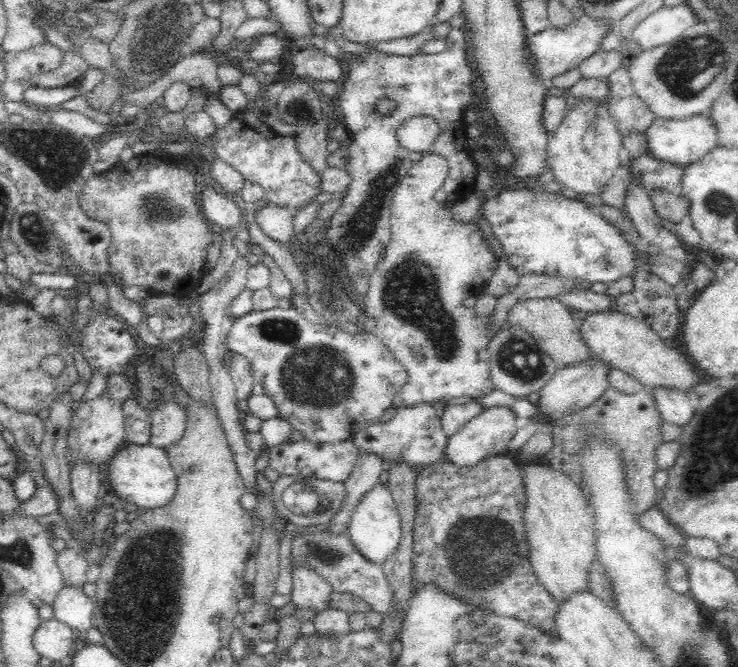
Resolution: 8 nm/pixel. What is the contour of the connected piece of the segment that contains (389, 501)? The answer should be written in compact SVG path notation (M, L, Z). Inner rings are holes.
M378 483L367 493L368 496L364 496L364 500L360 500L360 504L352 516L352 521L348 525L348 533L352 545L360 552L360 555L383 568L383 564L394 554L400 544L402 518L395 507L388 485L385 487Z

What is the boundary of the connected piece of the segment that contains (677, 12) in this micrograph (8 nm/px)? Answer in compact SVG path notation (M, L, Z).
M684 3L661 7L636 26L633 41L640 45L642 51L664 46L679 39L688 28L698 22L700 19Z

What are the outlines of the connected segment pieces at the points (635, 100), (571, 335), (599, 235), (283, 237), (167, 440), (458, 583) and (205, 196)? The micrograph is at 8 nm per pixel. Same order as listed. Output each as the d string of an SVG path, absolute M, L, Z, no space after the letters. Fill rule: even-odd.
M620 62L620 66L607 76L606 81L609 92L604 101L622 142L630 133L646 134L655 116L635 94L627 67Z
M535 298L518 303L511 308L508 322L512 326L522 328L536 339L541 354L552 358L557 368L576 363L586 363L591 359L590 350L584 345L579 334L578 315L568 309L558 299Z
M524 188L506 190L498 196L484 198L480 215L490 223L491 232L502 245L508 265L520 276L534 273L608 284L621 276L632 274L636 270L636 262L639 263L644 256L642 248L633 248L620 231L598 214L595 208L591 208L579 198L564 197L560 192L543 191L540 194Z
M269 204L260 208L256 214L256 225L268 238L290 245L292 242L292 219L295 212L284 206Z
M161 402L159 409L151 412L149 444L168 452L180 444L186 432L187 414L178 403Z
M505 453L486 457L486 460L470 468L459 468L447 460L438 460L434 464L422 467L414 486L412 594L424 588L426 584L434 584L444 593L478 606L486 612L521 620L544 632L554 628L559 604L540 585L528 560L530 550L528 550L528 542L524 534L525 524L522 520L528 502L525 486L520 466L512 458L505 456ZM452 528L460 528L462 534L452 534Z
M212 184L202 190L202 206L204 206L206 220L213 229L225 232L241 222L240 207L226 195L215 191Z

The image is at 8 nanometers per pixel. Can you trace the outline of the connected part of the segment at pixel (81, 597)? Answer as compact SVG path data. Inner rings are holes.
M63 587L58 596L55 597L52 607L54 619L68 625L72 632L85 636L85 633L91 627L93 599L84 594L83 588Z

